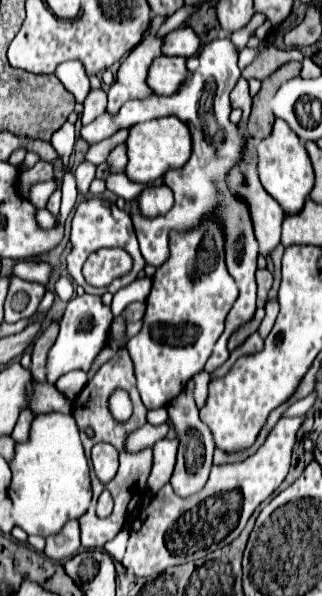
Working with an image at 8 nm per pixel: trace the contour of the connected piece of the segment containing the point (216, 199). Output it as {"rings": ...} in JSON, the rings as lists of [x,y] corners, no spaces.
{"rings":[[[216,38],[208,44],[202,46],[202,50],[198,52],[198,60],[200,66],[190,74],[190,78],[182,84],[182,122],[188,124],[190,134],[192,134],[192,156],[188,160],[188,164],[184,164],[184,168],[174,168],[164,172],[162,180],[164,184],[168,184],[174,192],[174,206],[172,210],[168,210],[168,214],[164,216],[156,216],[156,218],[148,218],[140,214],[138,208],[138,200],[130,200],[130,216],[134,222],[134,230],[140,242],[140,250],[142,256],[148,264],[152,266],[160,266],[162,262],[166,262],[168,258],[168,230],[190,230],[192,226],[196,226],[204,216],[208,216],[210,212],[216,212],[216,218],[224,224],[224,232],[226,232],[226,264],[228,264],[228,272],[238,284],[238,300],[234,302],[232,310],[228,312],[226,318],[226,328],[222,332],[222,336],[218,338],[212,356],[206,362],[206,372],[216,370],[220,364],[224,364],[228,360],[228,338],[234,334],[234,330],[238,330],[240,326],[244,326],[246,322],[250,322],[256,314],[256,280],[254,280],[254,272],[256,272],[256,256],[258,256],[258,244],[254,240],[254,230],[252,230],[252,220],[248,214],[248,208],[242,200],[236,200],[234,196],[230,196],[228,188],[226,188],[226,174],[232,168],[232,164],[236,164],[240,160],[240,146],[242,146],[242,136],[238,132],[238,126],[232,124],[228,120],[232,108],[230,108],[230,100],[228,94],[232,92],[234,84],[240,78],[240,68],[238,68],[238,50],[232,44],[230,38]]]}

